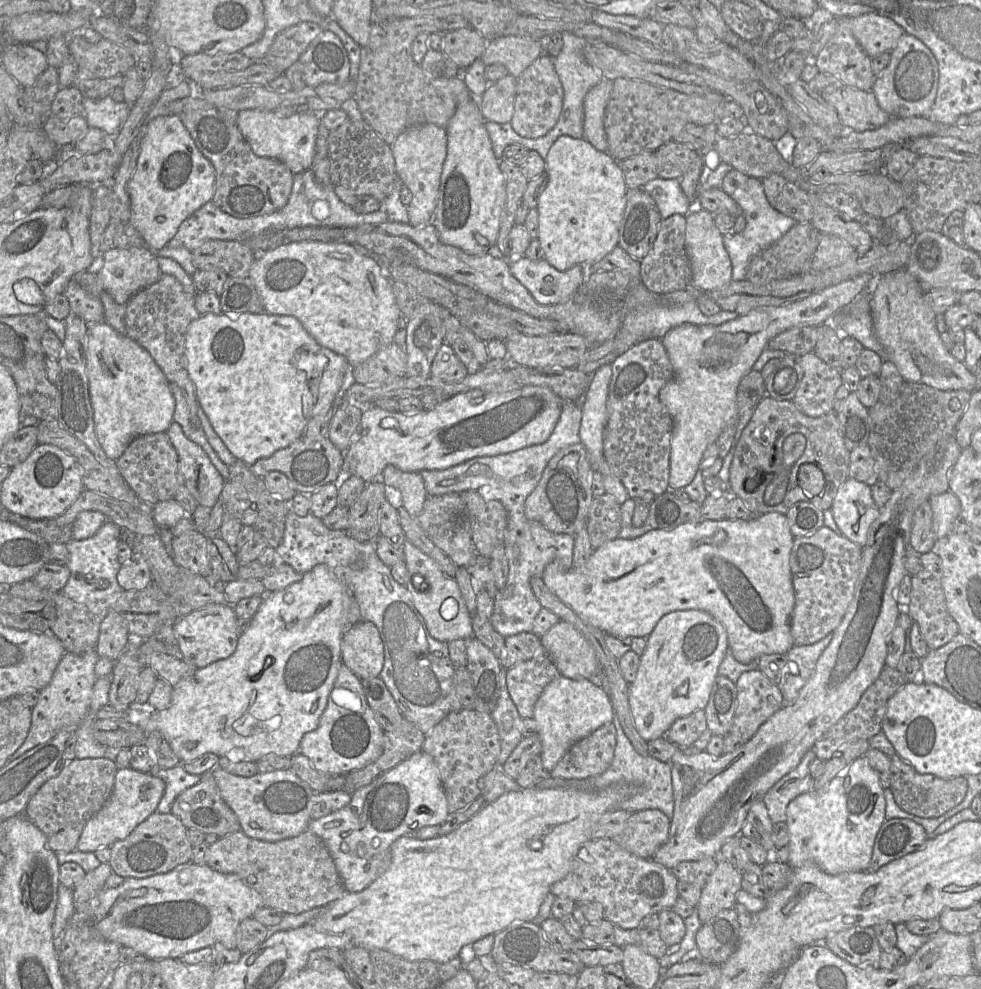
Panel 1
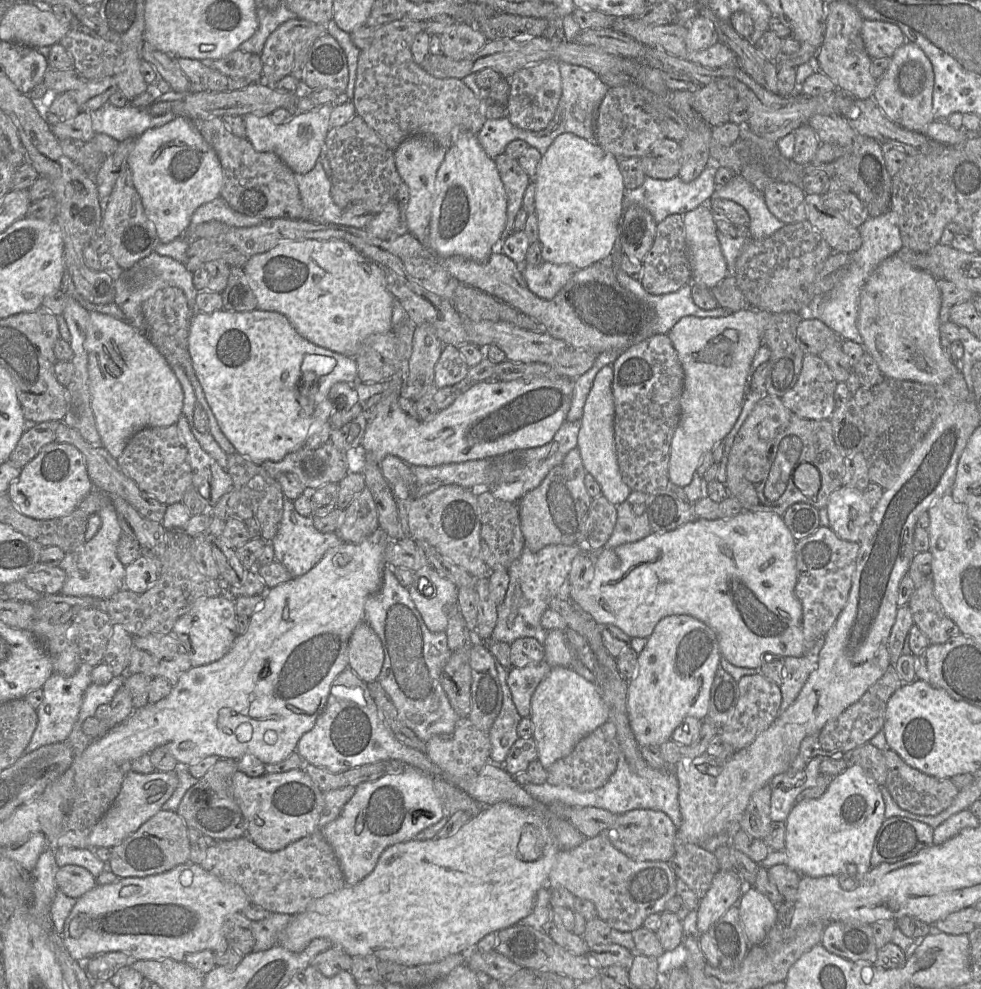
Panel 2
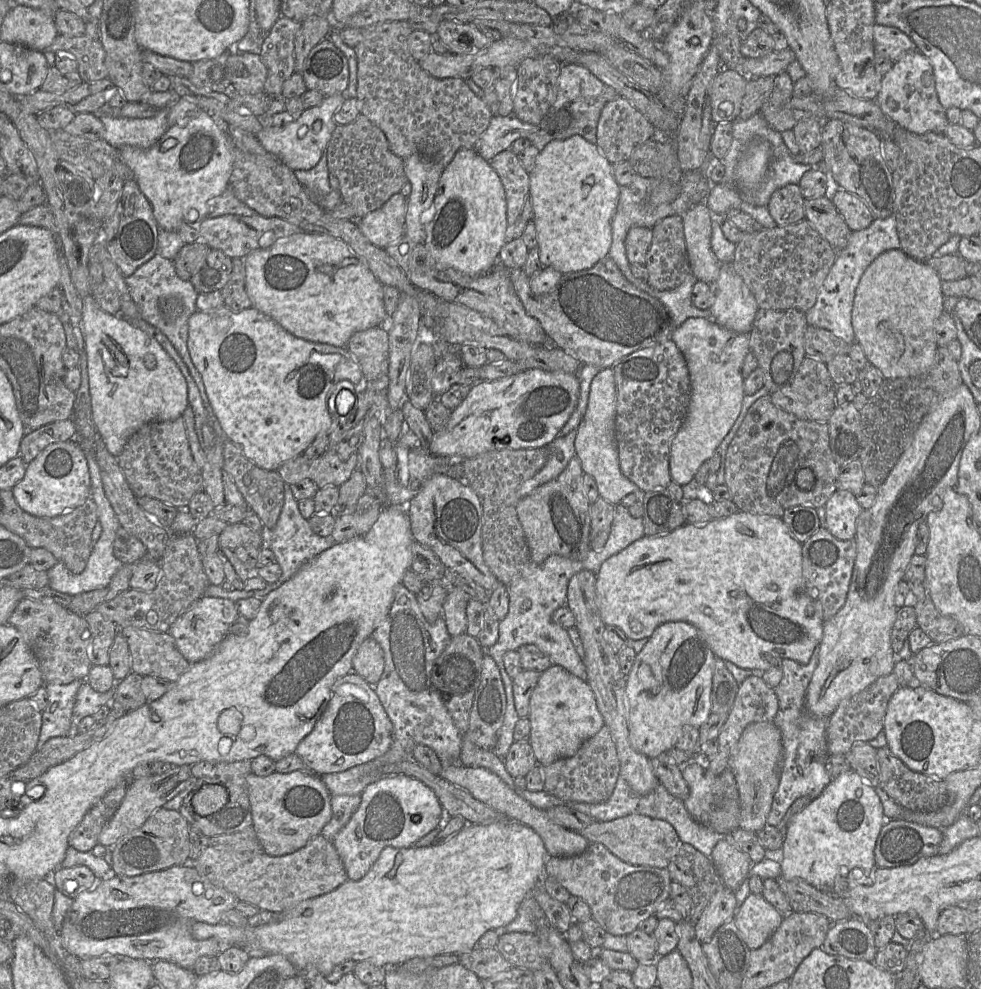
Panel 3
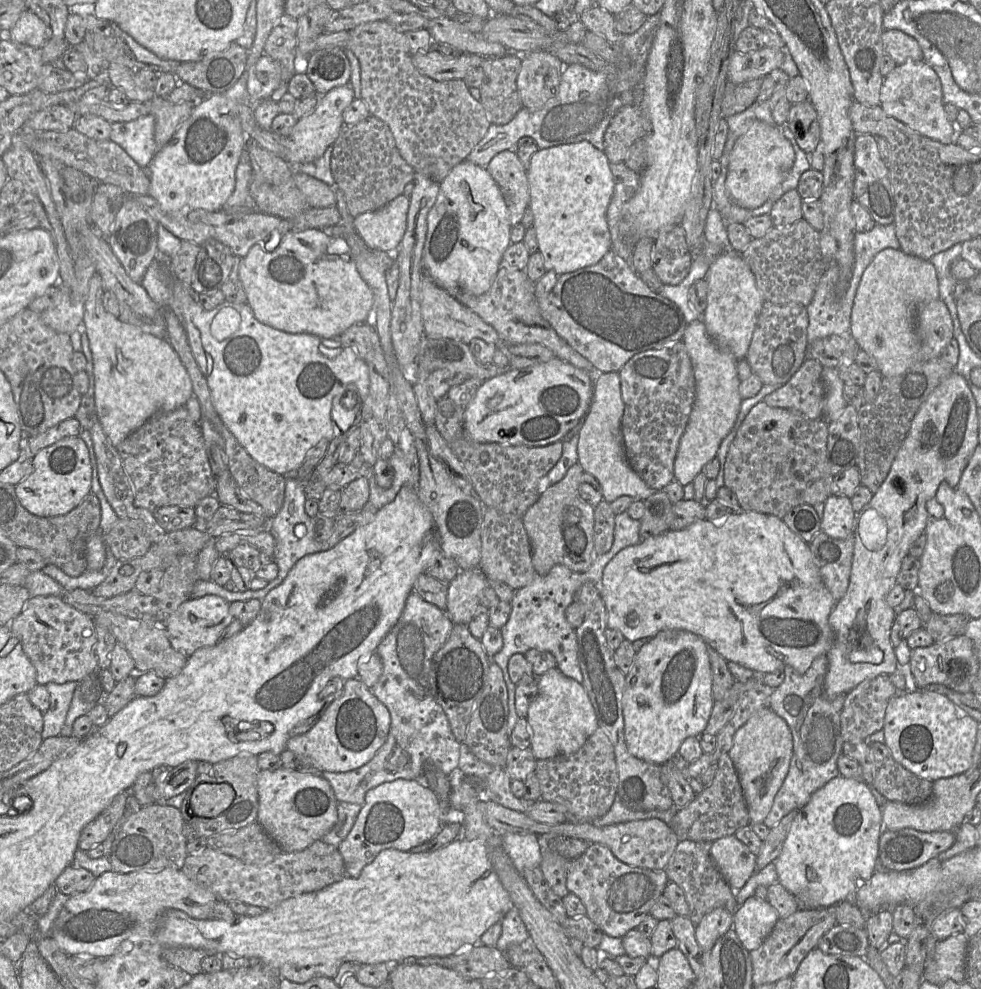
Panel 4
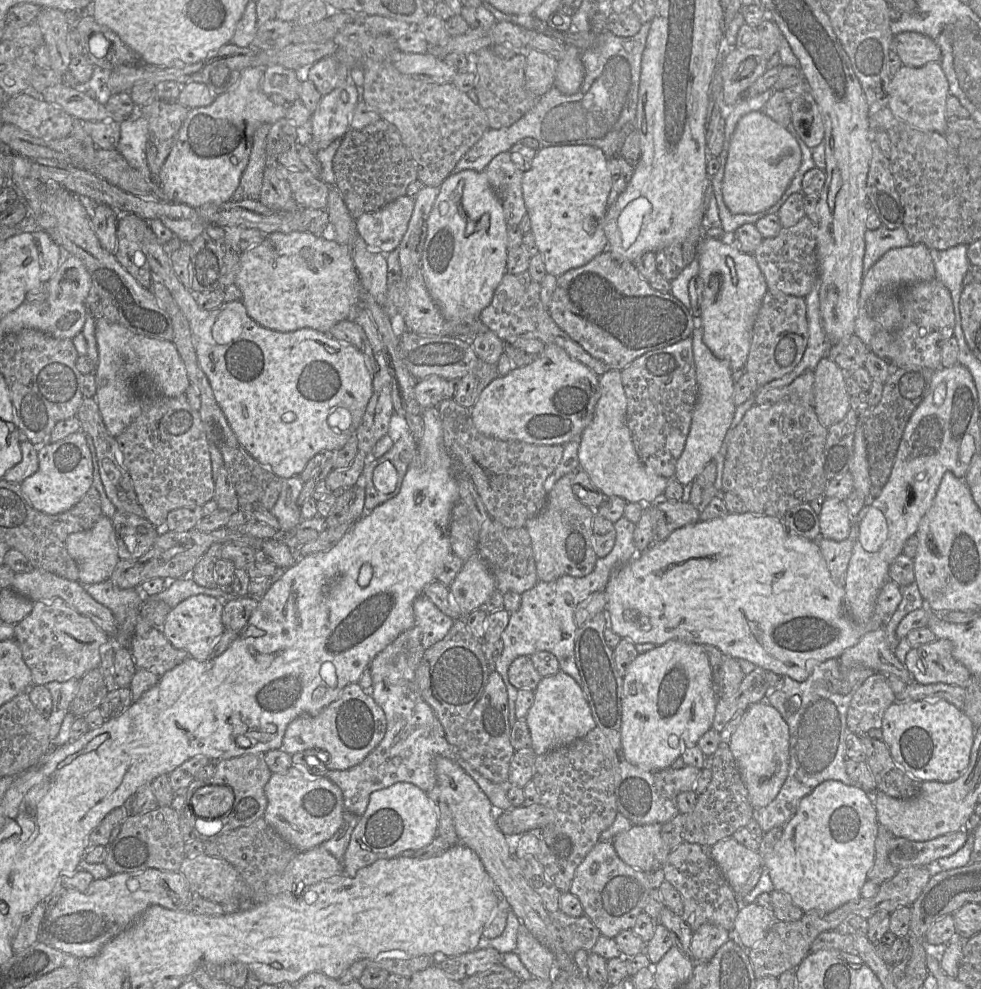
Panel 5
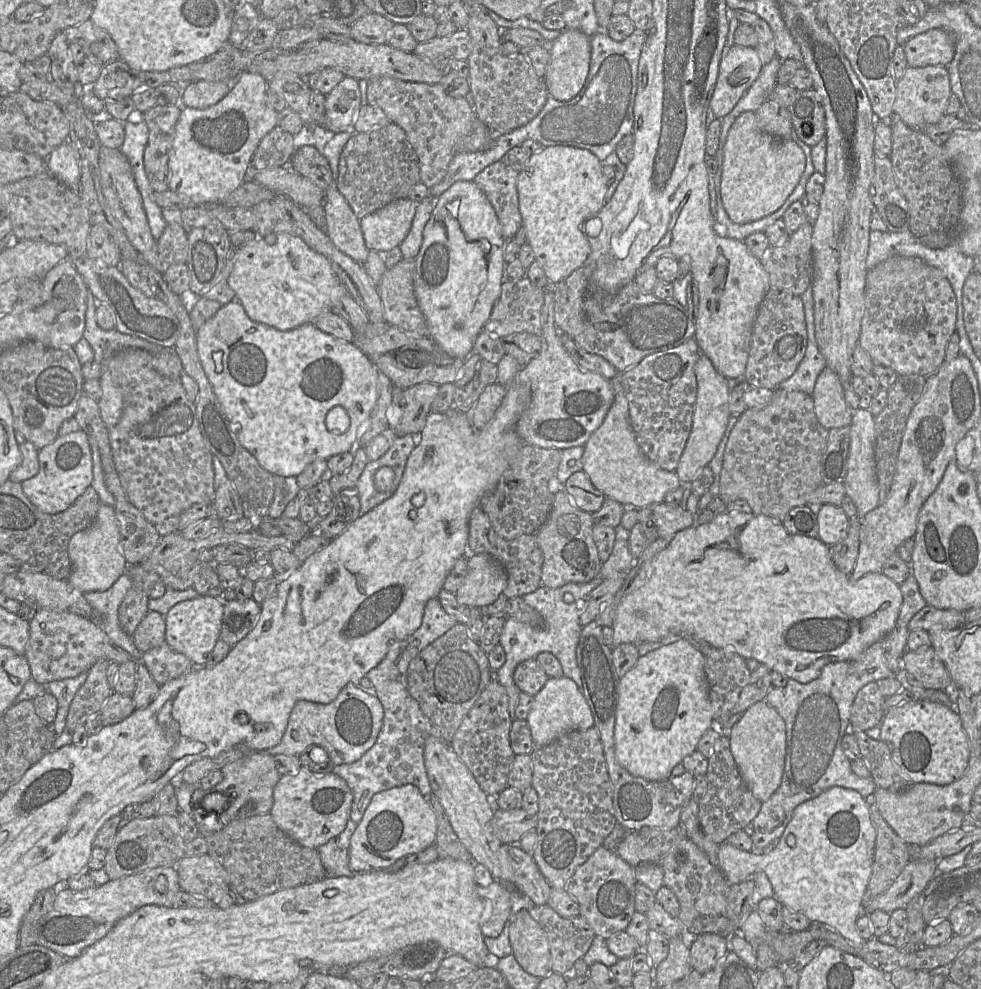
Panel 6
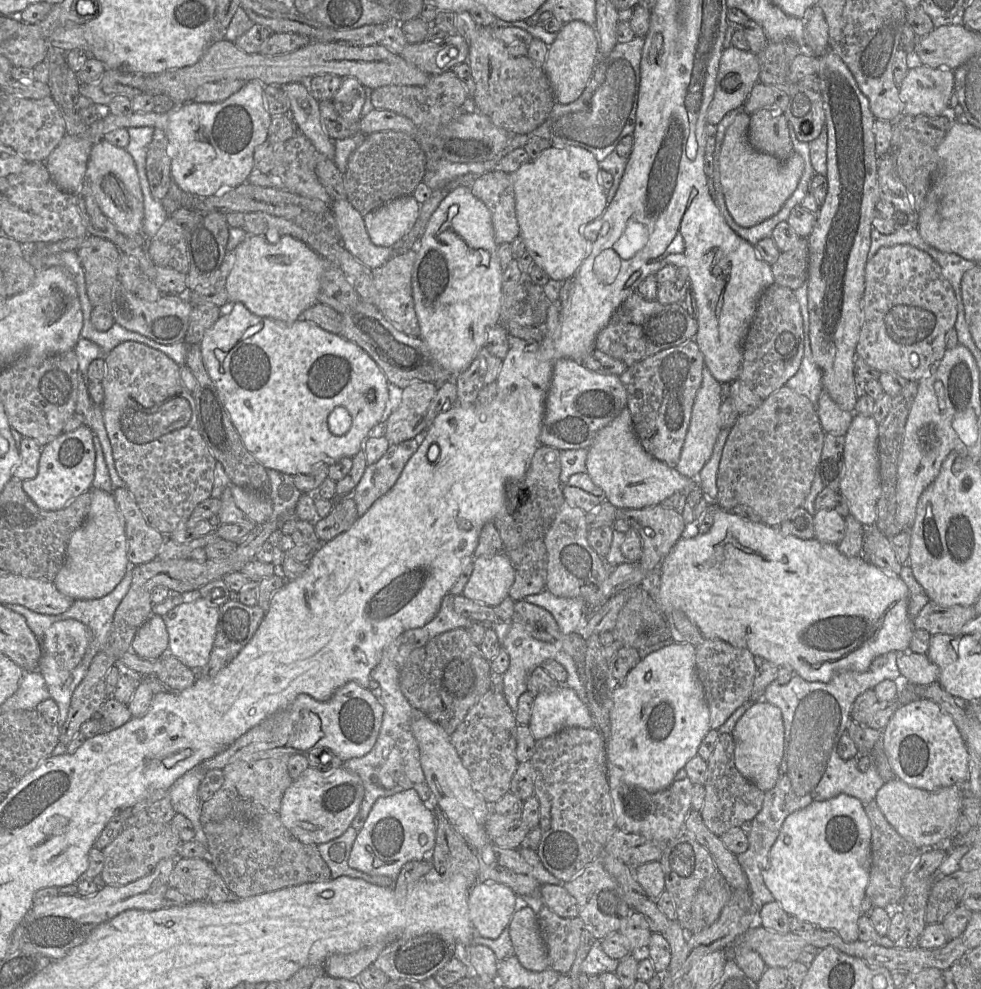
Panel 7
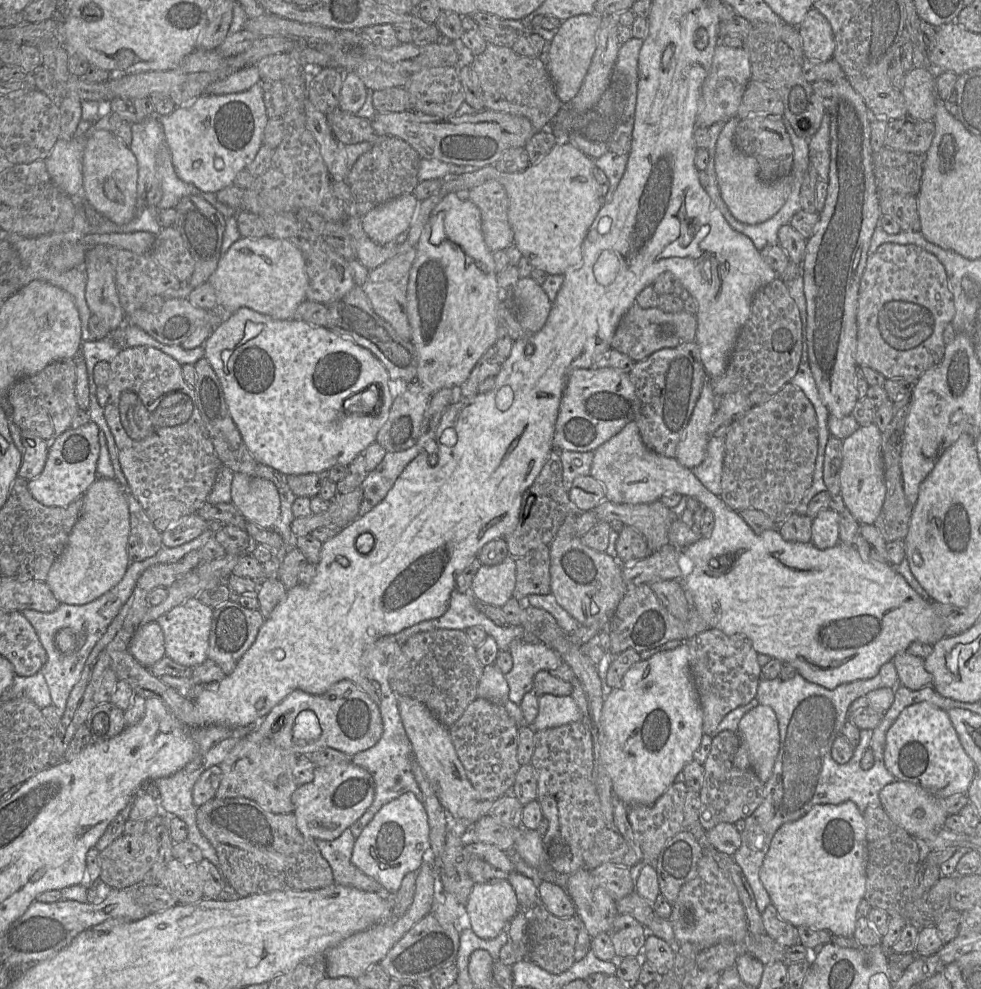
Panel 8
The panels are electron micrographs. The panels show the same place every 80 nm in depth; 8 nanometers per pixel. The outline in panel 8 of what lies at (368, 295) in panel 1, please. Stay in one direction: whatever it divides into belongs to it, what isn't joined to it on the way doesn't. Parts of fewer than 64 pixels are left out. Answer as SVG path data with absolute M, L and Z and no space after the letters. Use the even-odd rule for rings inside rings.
M270 236L240 238L222 255L217 269L207 282L215 290L217 308L231 314L242 307L248 307L261 315L273 319L289 320L292 319L297 307L307 300L308 276L306 263L301 251L287 239L278 239Z

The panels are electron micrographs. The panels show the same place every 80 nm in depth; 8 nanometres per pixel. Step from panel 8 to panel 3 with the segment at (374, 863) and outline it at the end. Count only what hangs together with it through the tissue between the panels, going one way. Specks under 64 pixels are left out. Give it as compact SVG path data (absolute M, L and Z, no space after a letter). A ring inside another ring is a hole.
M404 774L376 780L364 789L360 797L358 809L332 840L347 878L352 881L358 881L366 875L385 847L413 846L437 827L442 814L442 805L432 789Z

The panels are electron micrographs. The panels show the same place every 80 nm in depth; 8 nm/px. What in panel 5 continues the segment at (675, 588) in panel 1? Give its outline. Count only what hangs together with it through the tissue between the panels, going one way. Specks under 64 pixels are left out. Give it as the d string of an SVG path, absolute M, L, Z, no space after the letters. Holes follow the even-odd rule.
M751 512L728 514L725 517L698 521L679 528L664 541L651 544L648 549L638 553L635 558L613 572L604 590L607 597L608 627L622 639L630 640L634 644L661 645L669 640L684 640L699 645L711 645L724 655L748 660L756 667L803 682L818 664L831 658L838 658L846 649L856 645L864 634L863 628L854 623L844 610L845 589L832 581L826 561L819 549L818 540L811 541L791 533L782 520L766 515L755 515Z

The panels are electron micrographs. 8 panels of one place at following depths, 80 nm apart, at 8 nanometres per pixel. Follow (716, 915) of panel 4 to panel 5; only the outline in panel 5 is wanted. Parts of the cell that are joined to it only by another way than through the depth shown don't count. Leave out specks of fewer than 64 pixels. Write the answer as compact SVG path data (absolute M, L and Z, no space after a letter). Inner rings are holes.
M703 924L693 933L690 945L691 958L695 963L708 962L729 939L729 931L726 929Z

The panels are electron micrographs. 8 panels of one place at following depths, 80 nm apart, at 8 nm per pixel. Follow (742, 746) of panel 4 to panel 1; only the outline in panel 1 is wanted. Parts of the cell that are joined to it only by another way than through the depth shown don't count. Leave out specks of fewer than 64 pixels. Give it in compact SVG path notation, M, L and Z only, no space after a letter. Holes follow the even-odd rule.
M762 798L751 805L741 828L741 835L760 844L766 851L778 849L773 841L773 822Z

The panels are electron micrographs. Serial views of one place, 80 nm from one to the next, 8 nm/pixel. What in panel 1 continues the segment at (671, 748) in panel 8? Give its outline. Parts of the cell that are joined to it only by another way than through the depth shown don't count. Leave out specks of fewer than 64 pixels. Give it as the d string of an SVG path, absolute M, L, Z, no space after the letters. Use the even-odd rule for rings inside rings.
M673 611L658 621L640 656L636 678L629 686L629 707L635 728L645 741L666 736L678 718L705 710L727 650L724 626L705 611Z

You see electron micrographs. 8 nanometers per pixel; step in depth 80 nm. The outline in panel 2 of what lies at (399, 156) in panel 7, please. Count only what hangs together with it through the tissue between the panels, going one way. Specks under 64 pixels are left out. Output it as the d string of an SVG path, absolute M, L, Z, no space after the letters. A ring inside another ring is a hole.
M356 114L342 126L330 128L325 139L325 144L332 170L331 183L342 190L350 201L362 200L367 205L368 213L377 214L389 200L395 198L402 179L396 169L394 151L386 146L376 132L359 115Z

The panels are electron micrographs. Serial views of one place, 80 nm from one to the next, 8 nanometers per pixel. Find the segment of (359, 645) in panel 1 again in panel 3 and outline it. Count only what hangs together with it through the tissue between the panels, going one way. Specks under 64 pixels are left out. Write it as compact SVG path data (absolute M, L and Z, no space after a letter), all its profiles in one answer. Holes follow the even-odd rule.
M372 636L359 646L352 660L352 669L371 686L380 680L384 669L384 655Z

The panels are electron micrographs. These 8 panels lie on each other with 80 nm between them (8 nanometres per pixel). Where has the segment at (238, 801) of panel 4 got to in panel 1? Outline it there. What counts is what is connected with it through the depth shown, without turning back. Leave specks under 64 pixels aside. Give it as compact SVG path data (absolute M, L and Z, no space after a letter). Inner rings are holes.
M211 771L201 775L199 783L186 789L176 797L170 813L179 818L187 830L195 829L204 834L215 834L219 838L241 831L239 820L221 797L220 790Z

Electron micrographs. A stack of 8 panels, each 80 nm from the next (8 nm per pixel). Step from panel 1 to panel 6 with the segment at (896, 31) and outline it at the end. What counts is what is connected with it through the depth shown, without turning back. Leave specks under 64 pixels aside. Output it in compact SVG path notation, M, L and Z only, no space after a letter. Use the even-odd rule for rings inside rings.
M943 29L917 34L903 44L909 67L941 65L947 67L955 52L954 40Z

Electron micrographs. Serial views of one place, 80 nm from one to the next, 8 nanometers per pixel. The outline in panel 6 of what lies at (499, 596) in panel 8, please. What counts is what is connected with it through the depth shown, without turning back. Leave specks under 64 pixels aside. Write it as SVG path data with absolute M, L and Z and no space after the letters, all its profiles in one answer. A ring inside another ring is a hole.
M473 554L467 559L467 574L455 597L460 604L484 608L497 600L507 584L507 574L499 562L488 554Z

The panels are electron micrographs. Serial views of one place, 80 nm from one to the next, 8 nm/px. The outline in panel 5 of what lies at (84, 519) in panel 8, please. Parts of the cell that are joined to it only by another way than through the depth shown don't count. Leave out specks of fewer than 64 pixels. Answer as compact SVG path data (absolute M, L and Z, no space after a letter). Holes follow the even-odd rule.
M104 515L91 529L68 535L66 549L78 566L78 581L85 587L109 580L120 560L112 519Z

